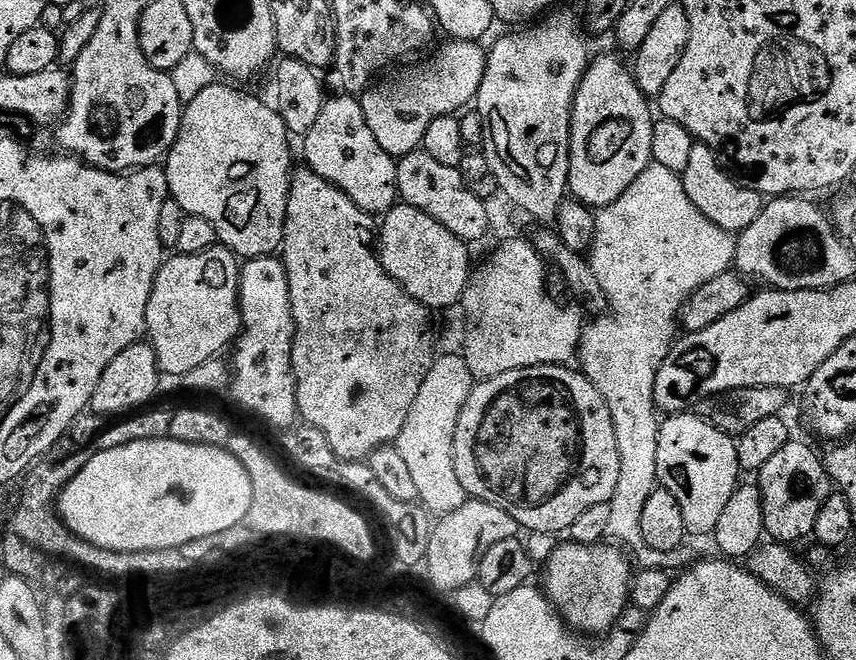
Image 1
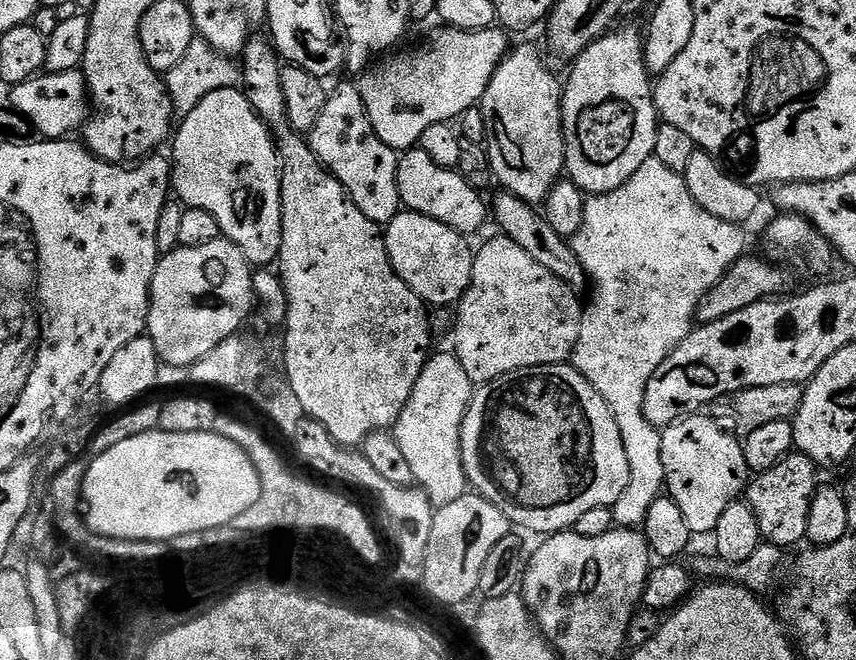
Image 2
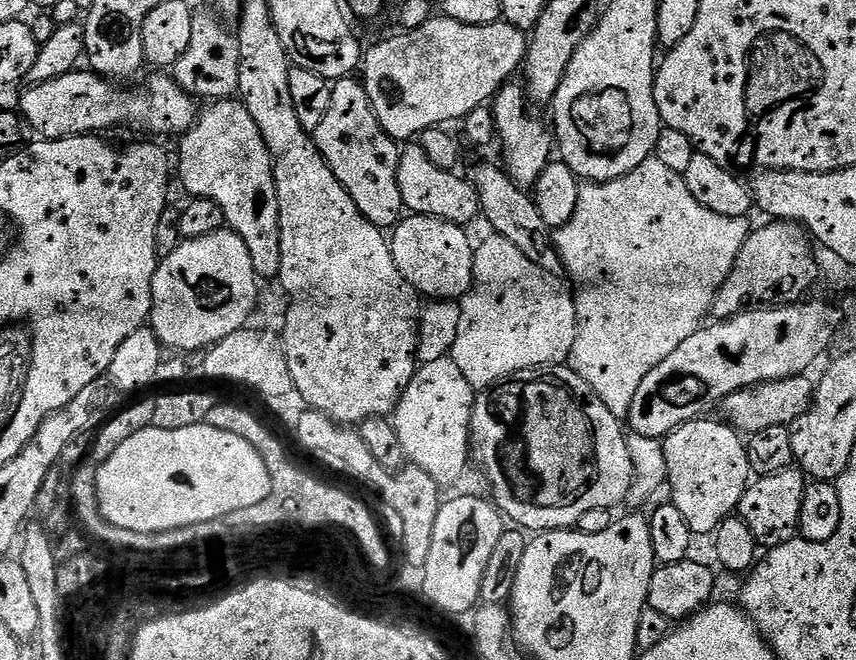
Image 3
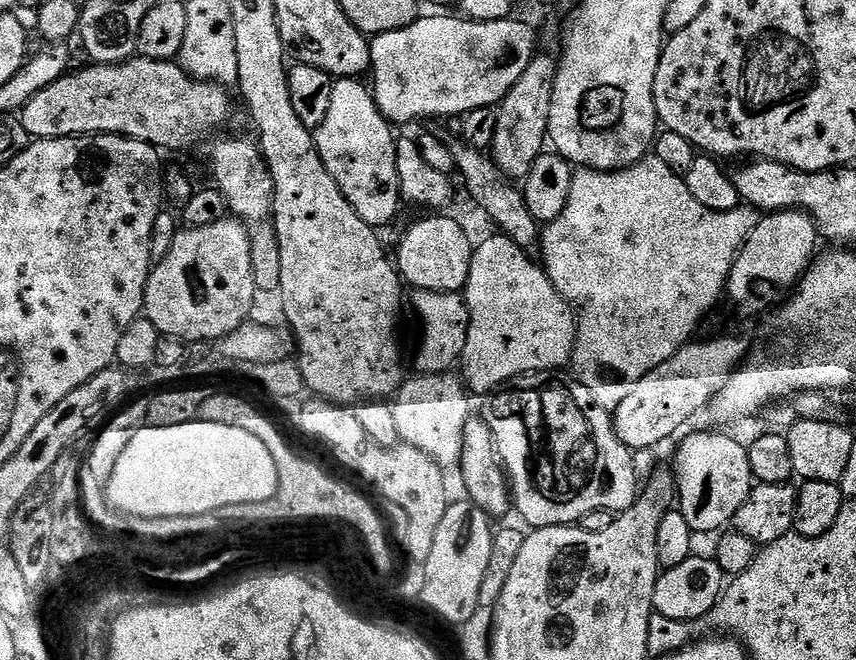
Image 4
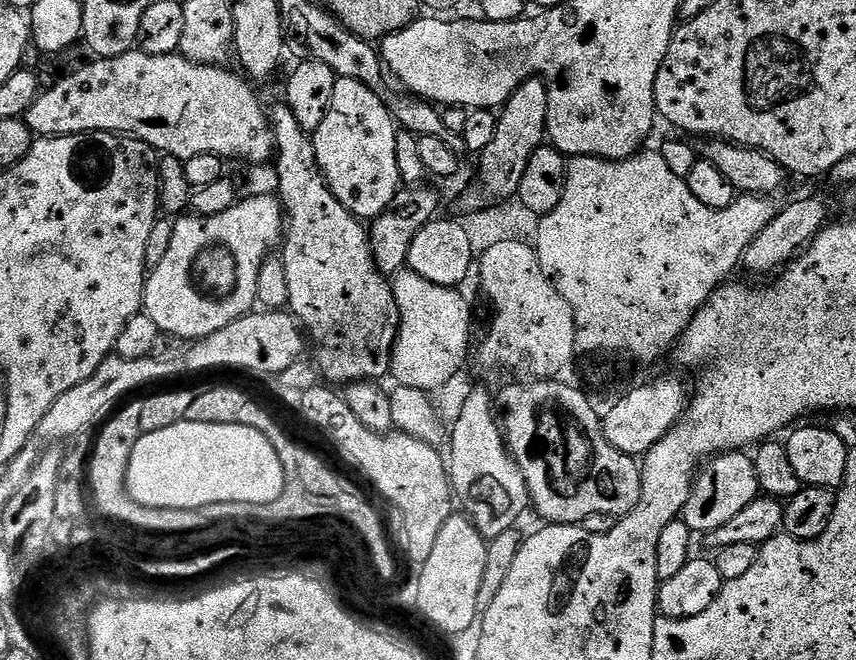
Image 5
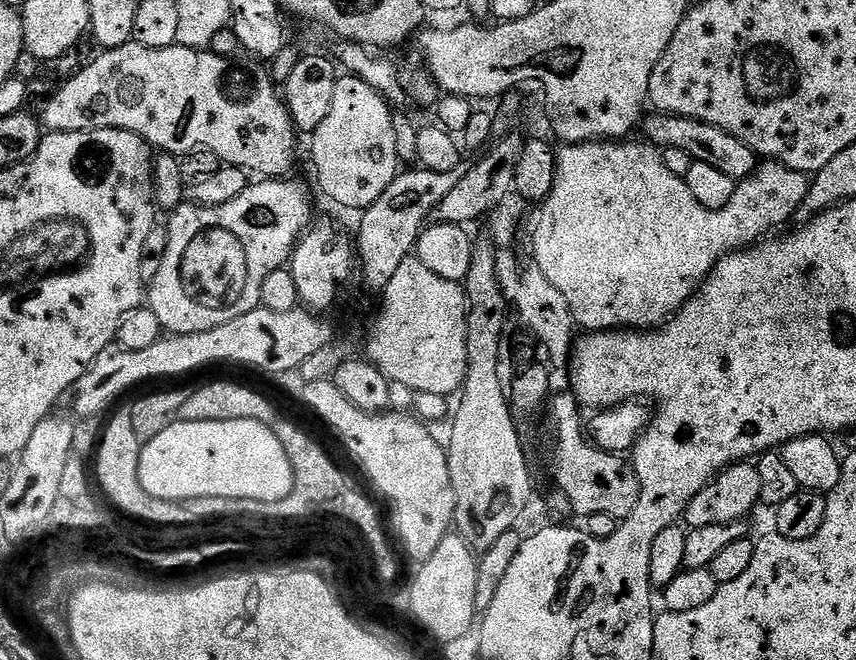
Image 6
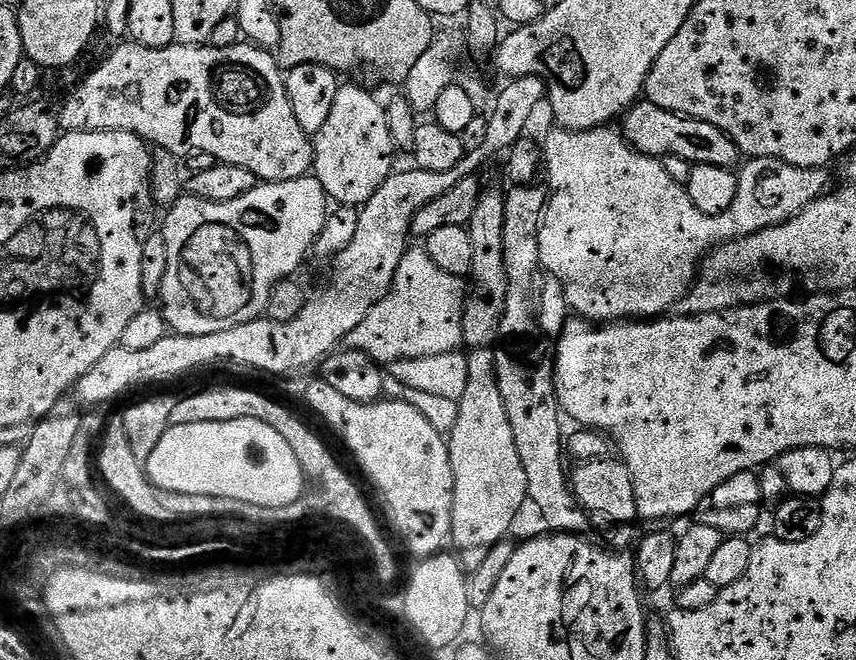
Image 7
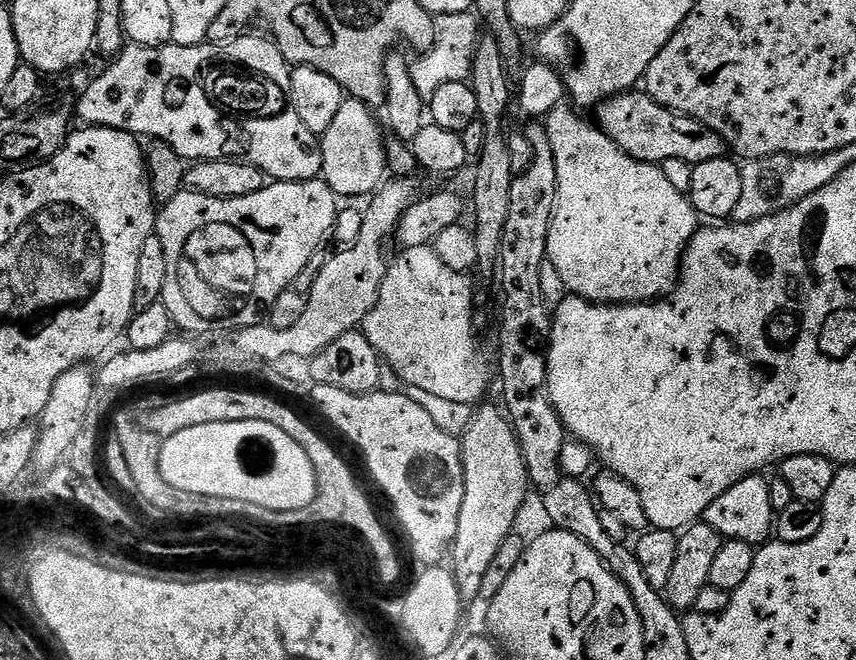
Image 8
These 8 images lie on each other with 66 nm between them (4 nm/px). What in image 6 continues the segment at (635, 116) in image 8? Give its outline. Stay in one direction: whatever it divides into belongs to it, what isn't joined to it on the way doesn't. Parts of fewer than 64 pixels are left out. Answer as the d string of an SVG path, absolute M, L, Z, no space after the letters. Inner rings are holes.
M652 114L643 121L643 131L648 131L647 143L663 150L673 148L674 150L686 150L693 160L710 162L710 166L717 168L720 173L726 174L726 178L737 182L747 179L758 167L758 157L734 134L726 134L718 126L710 126L701 120L691 120L685 116L670 116L667 114Z

